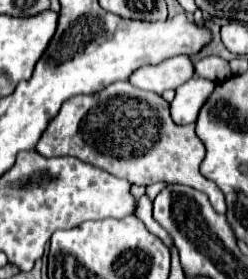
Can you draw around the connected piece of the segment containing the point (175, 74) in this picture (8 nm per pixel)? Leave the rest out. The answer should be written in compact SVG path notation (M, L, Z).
M173 55L157 65L147 65L137 69L129 81L135 83L135 87L153 91L153 93L163 93L167 89L177 89L185 81L189 81L195 75L193 61L189 55Z

